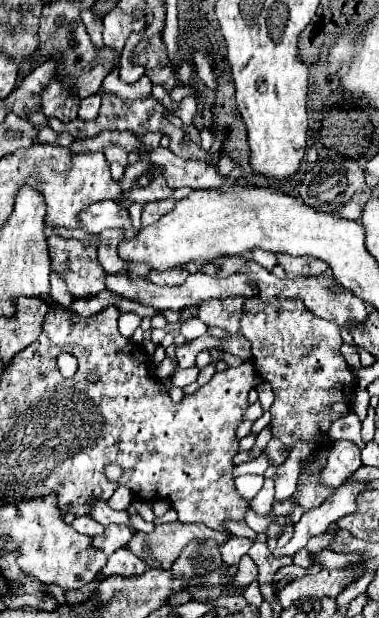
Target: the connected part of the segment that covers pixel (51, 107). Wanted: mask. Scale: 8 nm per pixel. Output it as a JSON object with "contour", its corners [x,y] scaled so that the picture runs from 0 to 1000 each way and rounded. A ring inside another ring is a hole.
{"contour":[[[135,128],[108,150],[108,183],[129,193],[145,189],[166,199],[182,199],[203,189],[203,173],[208,160],[182,154],[182,147],[150,128]]]}

